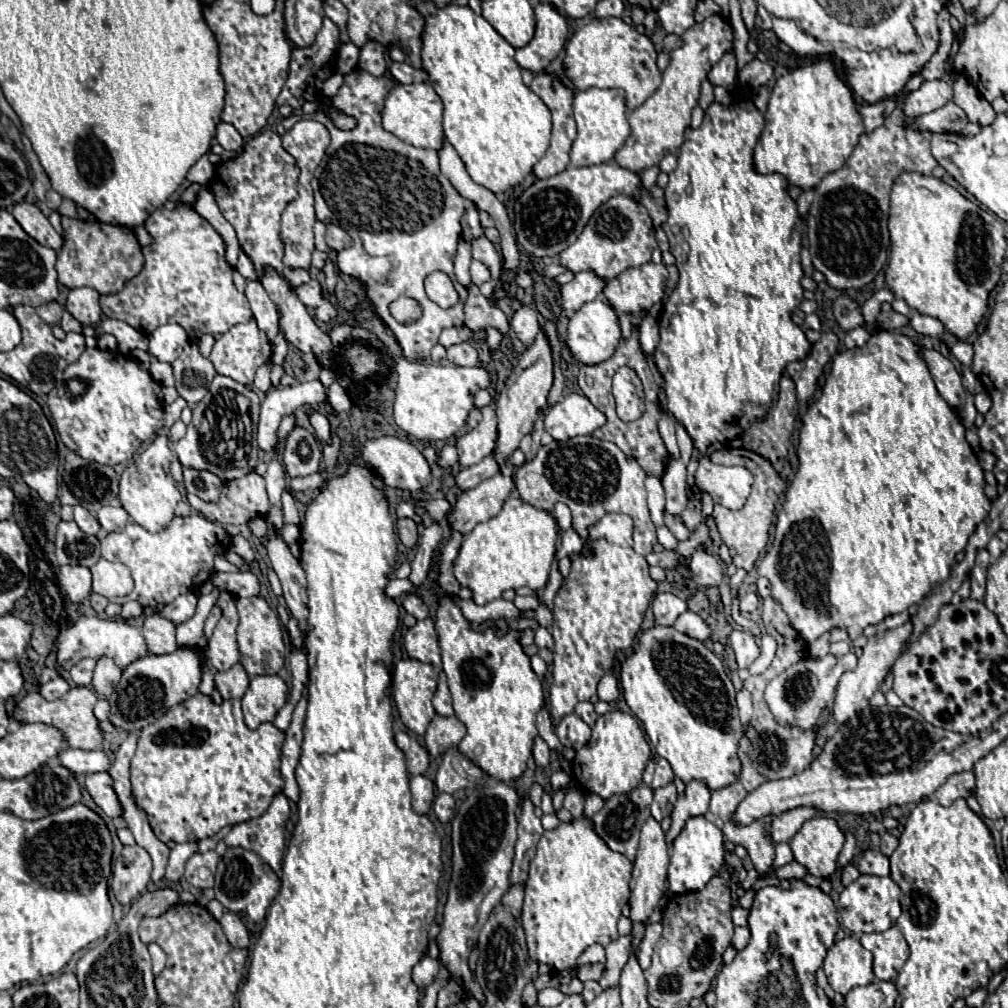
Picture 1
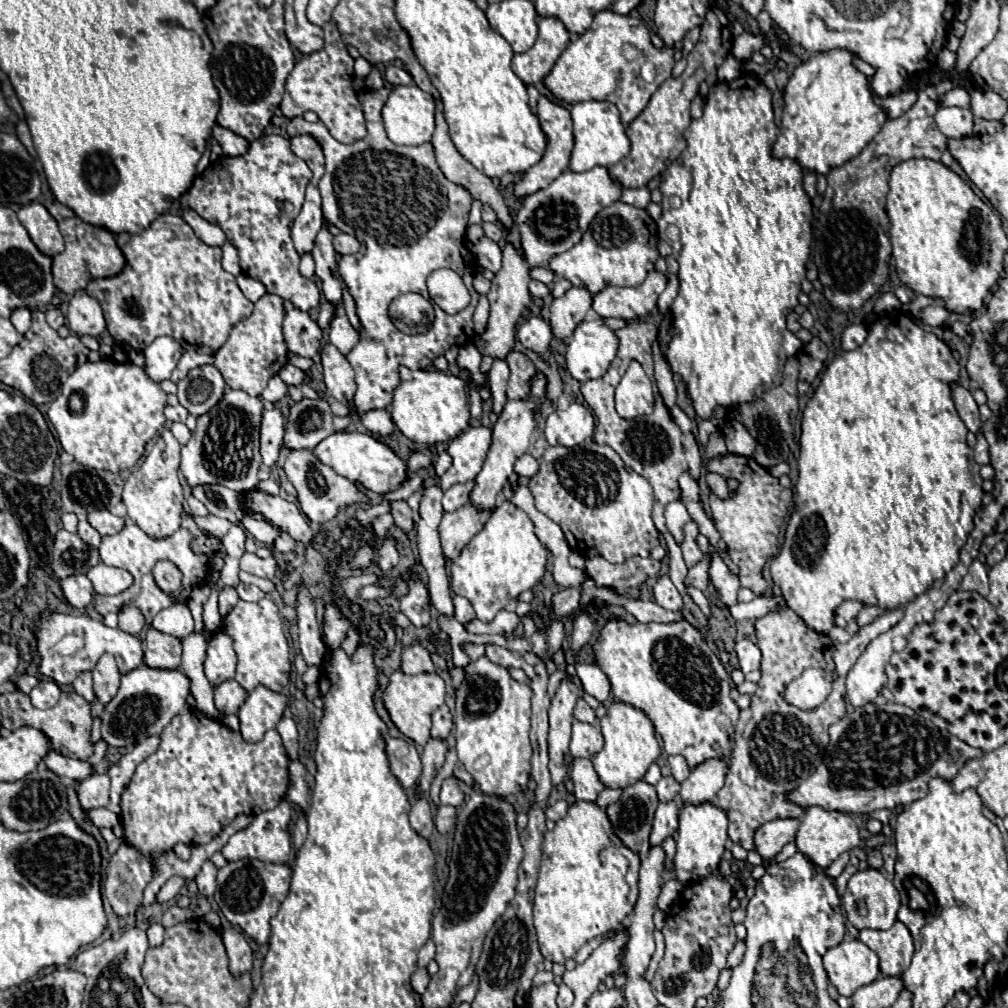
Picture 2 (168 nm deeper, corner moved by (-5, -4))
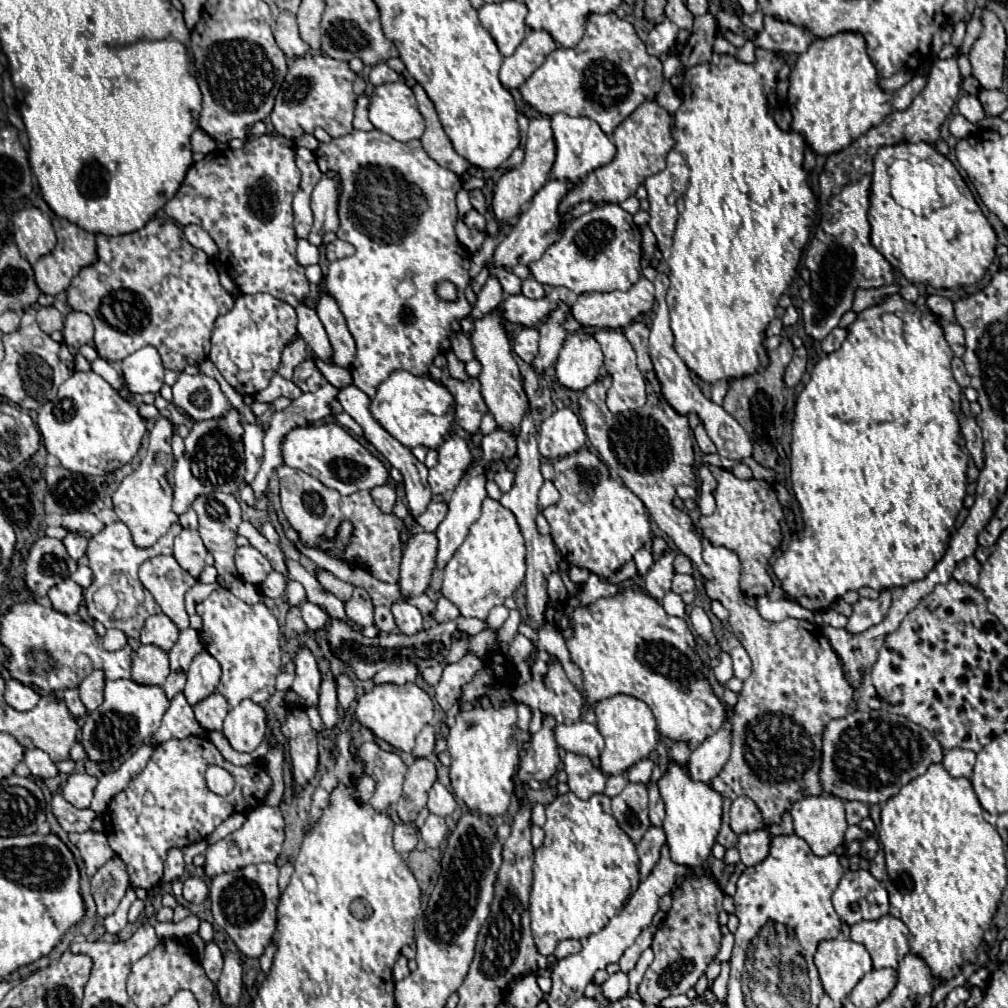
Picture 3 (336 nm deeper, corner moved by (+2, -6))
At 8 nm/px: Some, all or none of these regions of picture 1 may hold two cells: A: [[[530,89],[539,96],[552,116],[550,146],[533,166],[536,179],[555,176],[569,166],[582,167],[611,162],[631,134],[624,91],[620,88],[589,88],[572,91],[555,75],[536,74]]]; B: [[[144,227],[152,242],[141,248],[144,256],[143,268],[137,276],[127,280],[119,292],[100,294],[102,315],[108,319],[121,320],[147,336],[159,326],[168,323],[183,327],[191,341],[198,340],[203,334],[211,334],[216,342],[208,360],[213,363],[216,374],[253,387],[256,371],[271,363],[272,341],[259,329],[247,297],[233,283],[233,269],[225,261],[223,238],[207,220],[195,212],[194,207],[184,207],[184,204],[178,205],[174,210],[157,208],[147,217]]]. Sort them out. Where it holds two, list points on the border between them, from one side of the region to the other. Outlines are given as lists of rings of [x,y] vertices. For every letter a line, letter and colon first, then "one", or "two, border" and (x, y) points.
A: two, border (575, 91), (571, 104), (575, 123), (575, 136), (570, 145), (570, 165)
B: two, border (252, 317), (247, 321), (232, 325), (216, 339)

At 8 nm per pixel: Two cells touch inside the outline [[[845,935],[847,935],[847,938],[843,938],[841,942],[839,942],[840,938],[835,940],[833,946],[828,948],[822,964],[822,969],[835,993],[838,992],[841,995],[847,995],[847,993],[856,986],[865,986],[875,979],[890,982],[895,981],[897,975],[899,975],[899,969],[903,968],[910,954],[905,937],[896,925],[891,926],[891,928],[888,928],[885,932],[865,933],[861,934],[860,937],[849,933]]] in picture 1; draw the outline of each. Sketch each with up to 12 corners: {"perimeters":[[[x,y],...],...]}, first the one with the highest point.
{"perimeters":[[[901,930],[861,934],[876,979],[894,982],[910,954]],[[860,937],[835,940],[822,969],[835,993],[876,979]]]}

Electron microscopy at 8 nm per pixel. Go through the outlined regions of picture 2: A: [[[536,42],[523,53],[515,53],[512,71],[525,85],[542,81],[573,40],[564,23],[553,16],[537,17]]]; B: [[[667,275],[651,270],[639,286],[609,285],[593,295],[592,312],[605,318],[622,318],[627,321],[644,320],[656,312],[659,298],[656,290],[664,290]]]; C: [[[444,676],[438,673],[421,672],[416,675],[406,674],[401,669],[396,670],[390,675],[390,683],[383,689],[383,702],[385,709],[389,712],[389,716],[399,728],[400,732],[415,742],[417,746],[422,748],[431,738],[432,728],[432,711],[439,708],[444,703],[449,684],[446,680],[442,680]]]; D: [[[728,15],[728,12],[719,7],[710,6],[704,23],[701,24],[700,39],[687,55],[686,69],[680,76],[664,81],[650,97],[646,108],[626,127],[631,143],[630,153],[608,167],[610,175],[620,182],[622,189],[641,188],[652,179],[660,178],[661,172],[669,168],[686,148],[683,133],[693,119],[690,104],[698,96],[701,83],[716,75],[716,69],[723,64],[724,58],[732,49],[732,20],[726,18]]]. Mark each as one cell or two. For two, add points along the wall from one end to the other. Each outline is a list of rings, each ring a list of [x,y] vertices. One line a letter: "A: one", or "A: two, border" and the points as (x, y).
A: one
B: one
C: one
D: one

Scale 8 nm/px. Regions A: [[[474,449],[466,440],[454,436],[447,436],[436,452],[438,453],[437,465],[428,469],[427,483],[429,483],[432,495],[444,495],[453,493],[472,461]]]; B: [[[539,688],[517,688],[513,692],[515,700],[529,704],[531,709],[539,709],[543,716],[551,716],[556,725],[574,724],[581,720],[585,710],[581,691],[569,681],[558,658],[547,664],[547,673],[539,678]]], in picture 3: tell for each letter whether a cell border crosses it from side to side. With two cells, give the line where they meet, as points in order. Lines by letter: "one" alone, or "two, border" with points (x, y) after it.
A: one
B: one

